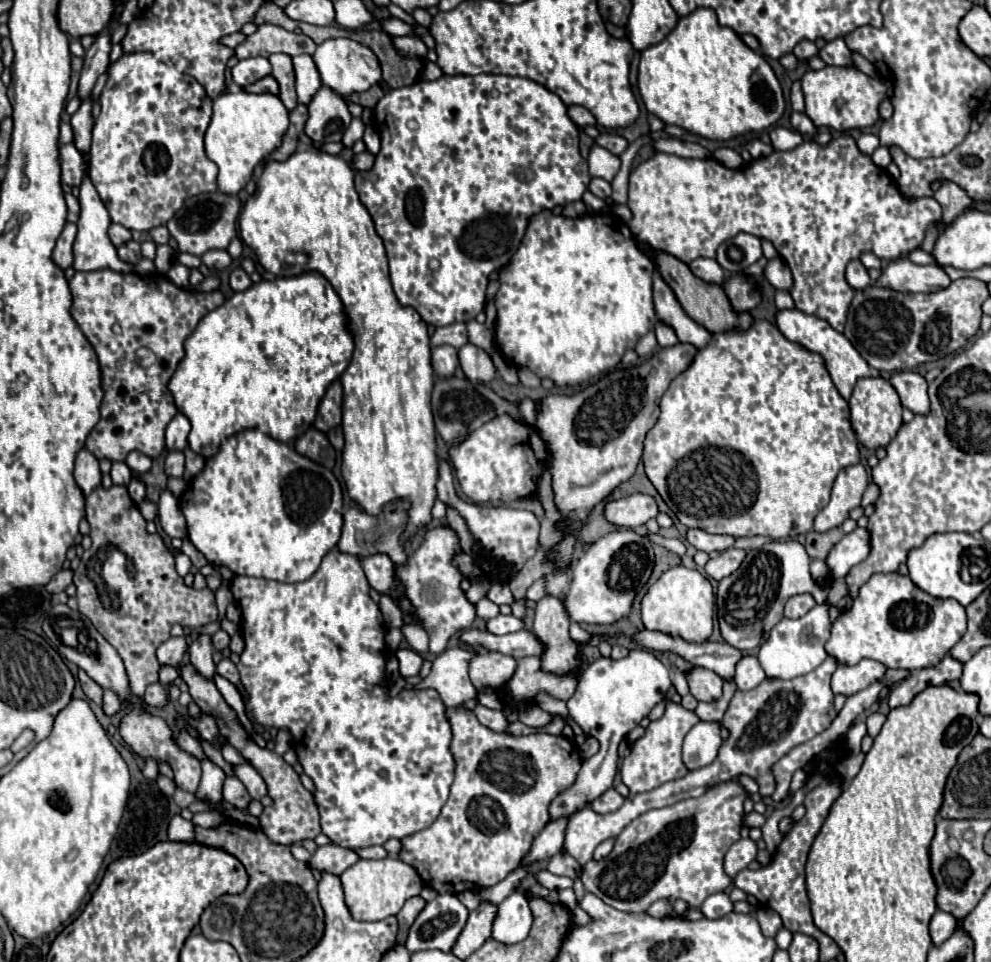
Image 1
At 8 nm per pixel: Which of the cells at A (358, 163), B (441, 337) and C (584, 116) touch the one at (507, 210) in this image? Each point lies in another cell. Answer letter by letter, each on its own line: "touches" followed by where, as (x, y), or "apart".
A: touches (369, 168)
B: touches (450, 323)
C: touches (571, 118)

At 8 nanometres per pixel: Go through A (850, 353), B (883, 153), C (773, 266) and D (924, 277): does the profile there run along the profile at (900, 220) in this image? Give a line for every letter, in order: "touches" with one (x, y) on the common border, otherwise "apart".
A: touches (819, 318)
B: touches (876, 164)
C: touches (789, 269)
D: touches (896, 258)

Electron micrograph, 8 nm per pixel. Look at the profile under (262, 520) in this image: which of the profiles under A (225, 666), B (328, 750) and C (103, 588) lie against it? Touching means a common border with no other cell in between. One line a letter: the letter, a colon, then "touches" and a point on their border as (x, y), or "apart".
A: apart
B: touches (286, 582)
C: apart

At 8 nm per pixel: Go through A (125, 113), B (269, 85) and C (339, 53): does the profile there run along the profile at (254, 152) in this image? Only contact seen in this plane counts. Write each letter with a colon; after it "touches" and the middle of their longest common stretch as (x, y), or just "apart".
A: touches (205, 150)
B: touches (261, 93)
C: apart

